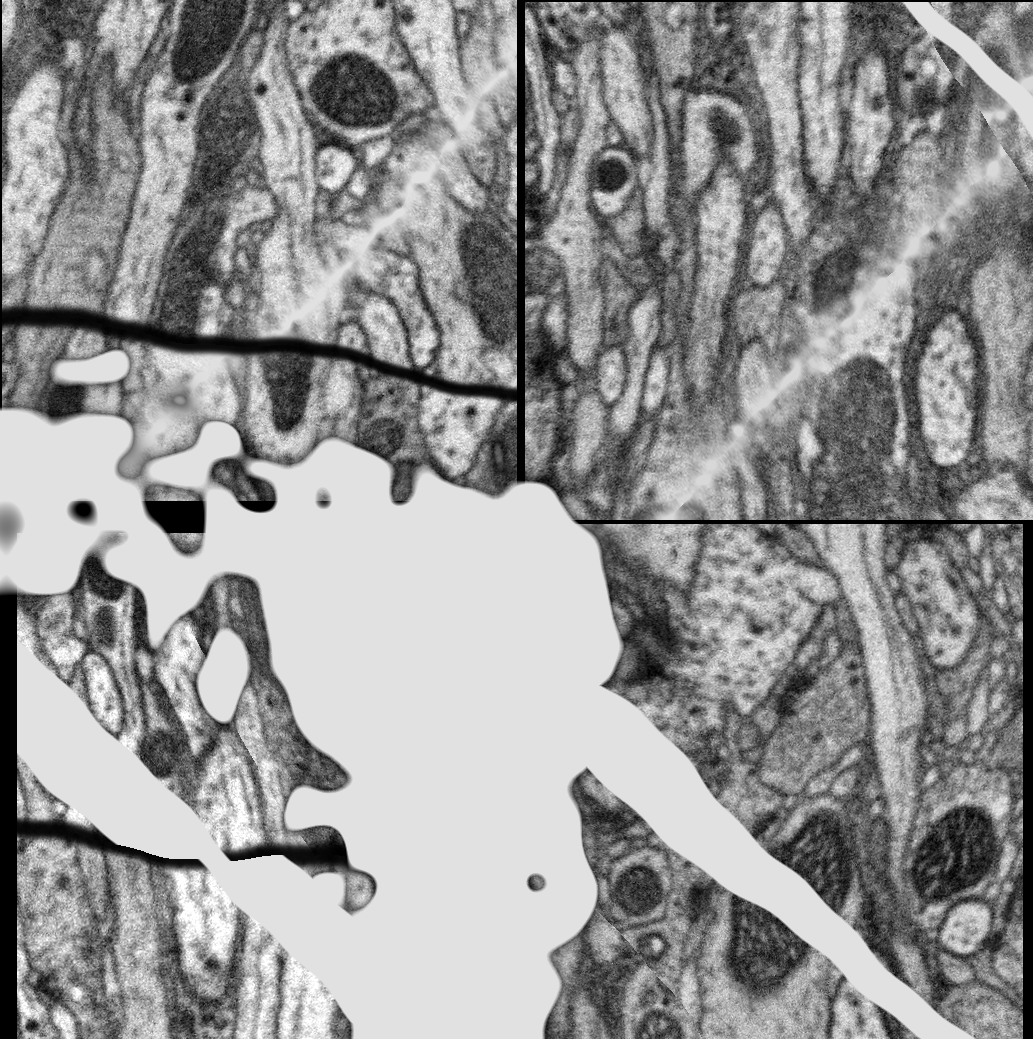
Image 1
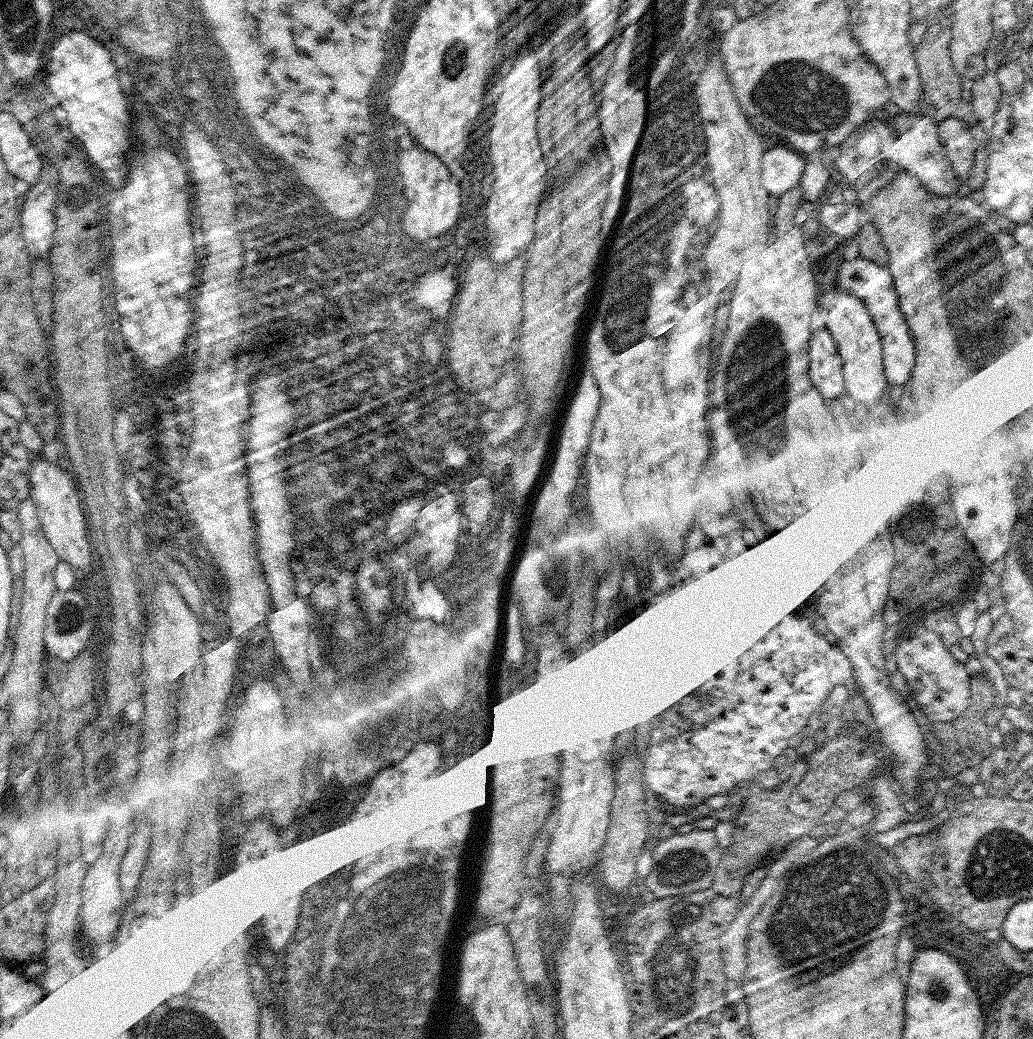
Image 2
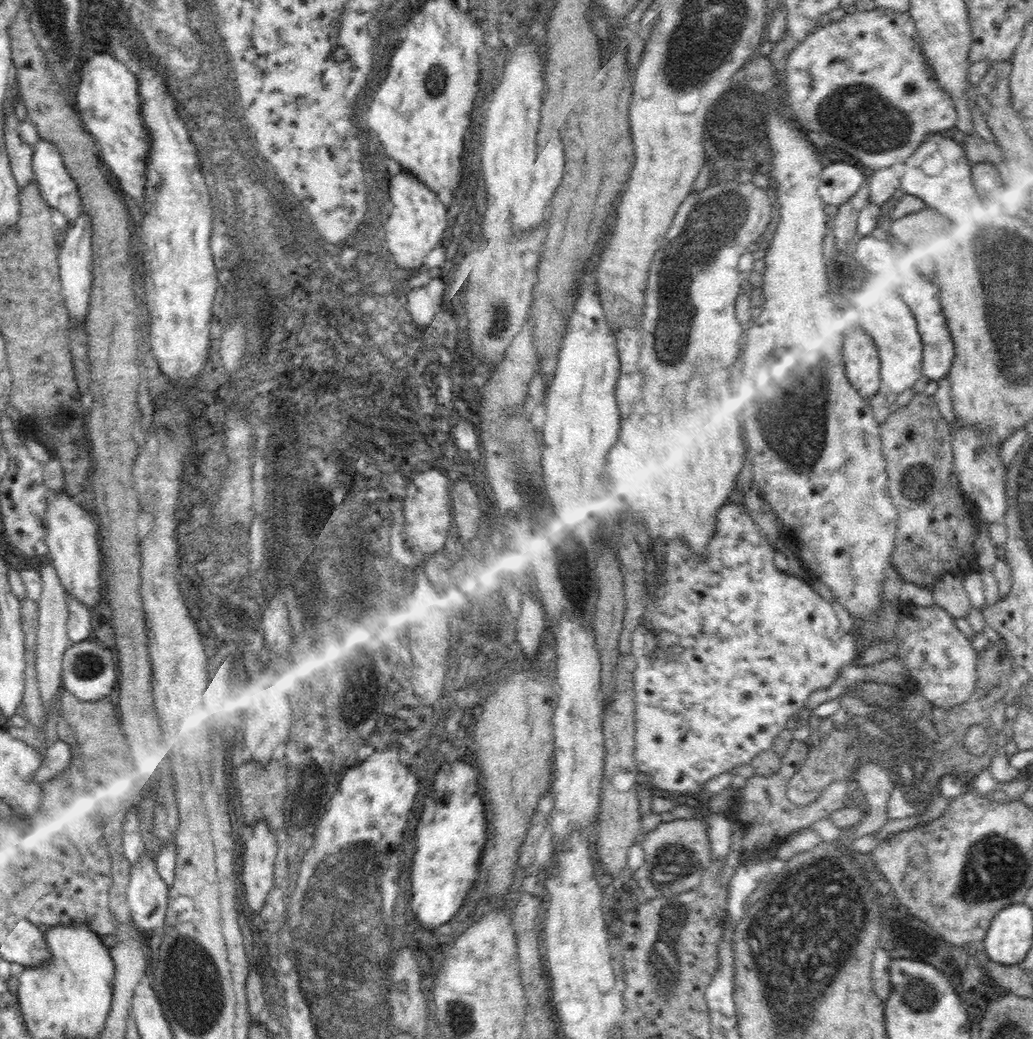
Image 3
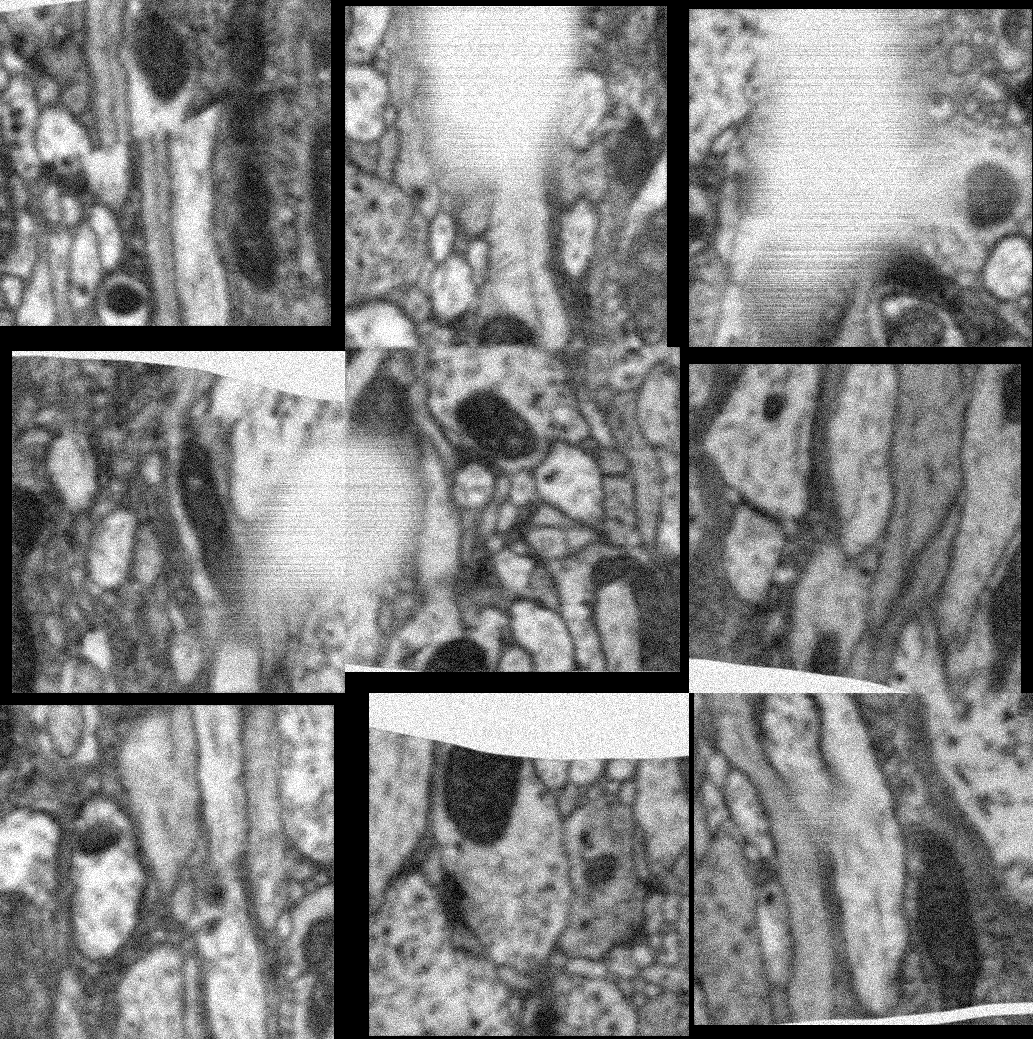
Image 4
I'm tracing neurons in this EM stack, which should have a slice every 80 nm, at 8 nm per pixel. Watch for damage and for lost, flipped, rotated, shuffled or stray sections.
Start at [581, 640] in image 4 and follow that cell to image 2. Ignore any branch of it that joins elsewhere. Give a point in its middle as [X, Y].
[873, 284]

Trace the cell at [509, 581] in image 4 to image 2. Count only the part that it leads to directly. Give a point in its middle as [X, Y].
[844, 219]

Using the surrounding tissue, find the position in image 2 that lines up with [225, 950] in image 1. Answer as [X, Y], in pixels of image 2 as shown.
[174, 366]

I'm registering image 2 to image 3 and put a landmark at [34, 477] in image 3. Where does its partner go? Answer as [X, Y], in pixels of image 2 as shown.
[6, 423]

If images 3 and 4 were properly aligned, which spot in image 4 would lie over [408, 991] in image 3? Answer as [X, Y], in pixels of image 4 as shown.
[73, 1025]

